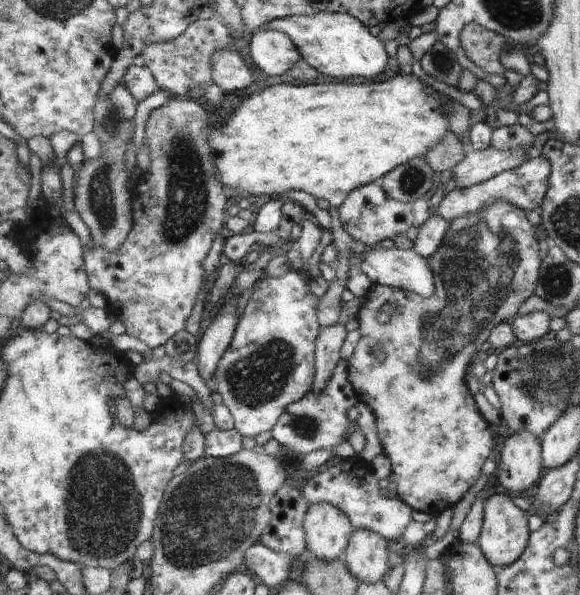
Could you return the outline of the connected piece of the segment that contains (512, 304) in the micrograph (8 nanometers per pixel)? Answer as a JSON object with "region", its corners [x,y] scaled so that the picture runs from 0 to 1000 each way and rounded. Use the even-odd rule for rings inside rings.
{"region":[[[859,339],[850,346],[828,353],[822,360],[795,365],[783,370],[762,407],[762,415],[740,437],[747,452],[750,469],[750,497],[747,501],[729,501],[726,496],[700,487],[679,486],[664,479],[641,477],[638,487],[629,494],[624,516],[617,524],[616,538],[622,558],[622,570],[617,573],[607,600],[600,605],[602,632],[609,642],[610,657],[621,666],[621,674],[628,676],[645,692],[650,704],[652,734],[660,751],[660,760],[674,778],[674,792],[679,797],[684,812],[684,825],[688,839],[703,847],[714,859],[736,862],[752,867],[772,855],[781,855],[800,830],[821,813],[821,807],[831,800],[831,787],[834,780],[848,770],[855,743],[852,743],[852,726],[848,714],[834,706],[834,699],[828,696],[821,672],[803,645],[803,625],[810,624],[810,602],[817,598],[817,592],[826,592],[831,578],[843,571],[845,561],[852,551],[857,551],[866,541],[883,541],[893,528],[893,521],[900,521],[900,514],[907,514],[907,504],[922,494],[928,474],[933,474],[933,449],[936,437],[931,437],[931,407],[928,407],[926,383],[917,378],[907,363],[909,356],[884,346],[883,341]],[[667,511],[683,513],[688,524],[674,533],[667,545],[650,541],[652,524]],[[655,576],[664,593],[664,605],[659,612],[648,607],[641,598],[641,582]]]}

